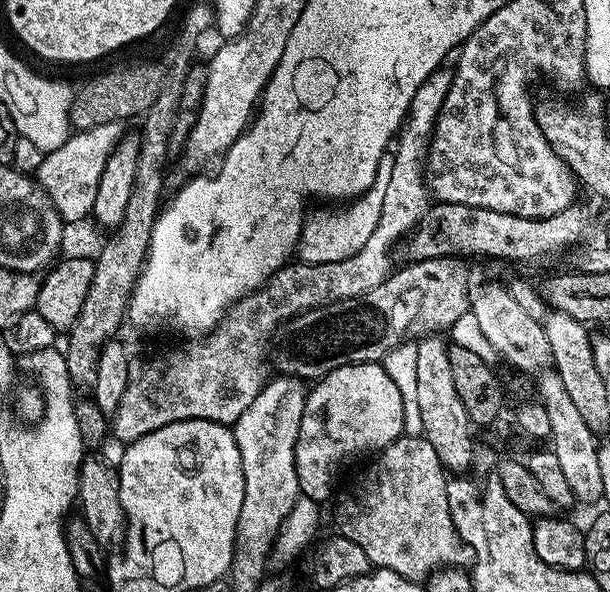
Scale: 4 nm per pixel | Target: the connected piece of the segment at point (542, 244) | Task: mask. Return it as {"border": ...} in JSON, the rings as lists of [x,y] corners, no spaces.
{"border":[[[437,202],[404,238],[399,252],[409,262],[437,260],[441,256],[453,258],[458,254],[490,256],[493,260],[537,260],[540,256],[553,256],[564,248],[572,249],[585,239],[590,228],[591,216],[589,220],[589,212],[580,202],[571,203],[567,210],[559,210],[559,214],[547,218],[523,218],[499,210]]]}

